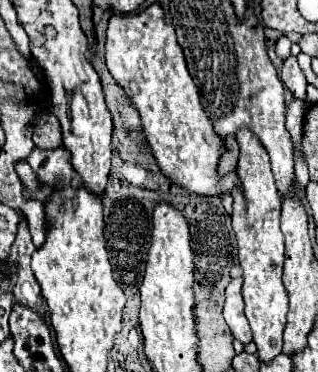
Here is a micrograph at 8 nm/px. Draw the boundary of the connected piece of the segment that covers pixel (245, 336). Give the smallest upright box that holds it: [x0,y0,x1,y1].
[223,278,253,344]

